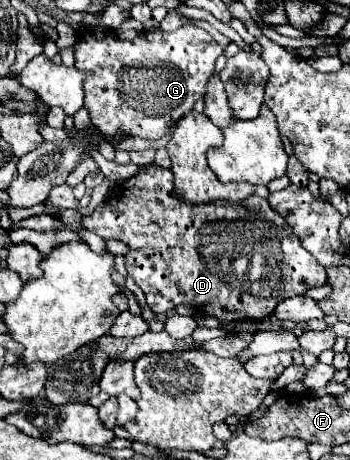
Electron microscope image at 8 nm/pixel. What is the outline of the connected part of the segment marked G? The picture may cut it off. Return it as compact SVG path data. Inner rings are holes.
M98 23L98 25L80 29L78 41L74 43L74 55L76 55L74 67L92 73L84 81L84 91L86 91L84 105L90 111L92 123L100 131L108 135L126 133L129 137L160 139L168 133L172 123L176 123L182 115L190 113L194 103L204 97L206 81L214 73L216 59L222 55L222 51L224 49L204 29L196 25L182 25L172 33L162 29L142 31L134 39L120 39L116 31Z

